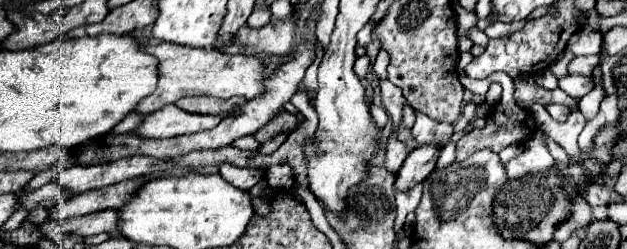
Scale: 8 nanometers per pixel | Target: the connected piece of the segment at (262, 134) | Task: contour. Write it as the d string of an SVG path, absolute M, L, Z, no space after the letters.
M280 111L280 113L274 115L274 119L270 119L264 127L260 127L260 129L254 133L254 137L256 137L260 143L266 143L266 141L270 141L272 137L276 137L278 133L284 133L284 131L294 129L294 125L296 125L296 117L294 117L292 113L288 113L288 111Z

